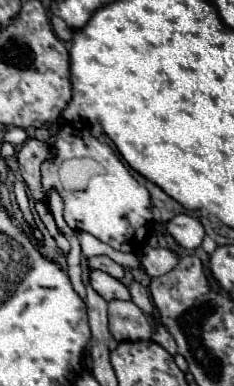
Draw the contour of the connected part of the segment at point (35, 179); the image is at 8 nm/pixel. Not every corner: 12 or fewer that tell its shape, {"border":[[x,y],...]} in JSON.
{"border":[[26,140],[18,152],[20,174],[36,202],[46,202],[40,166],[48,146]]}

